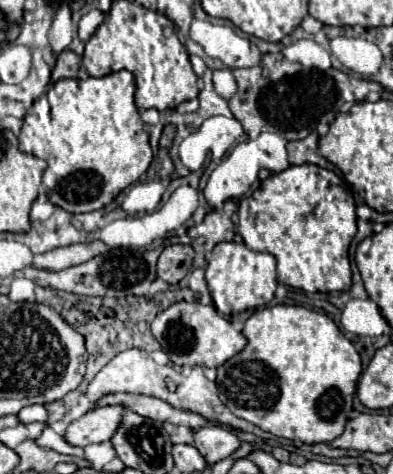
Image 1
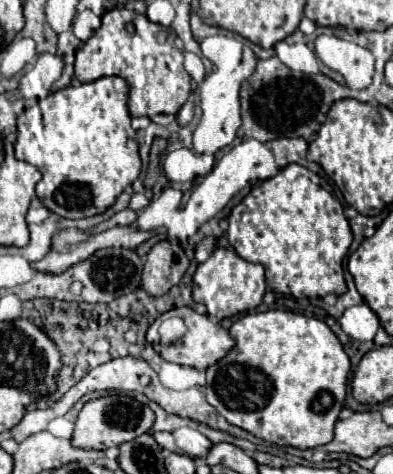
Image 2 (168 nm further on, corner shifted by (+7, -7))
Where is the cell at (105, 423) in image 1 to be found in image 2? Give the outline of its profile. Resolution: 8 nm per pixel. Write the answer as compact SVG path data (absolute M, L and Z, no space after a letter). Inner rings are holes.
M127 394L101 396L95 400L89 400L79 412L79 418L75 422L75 432L73 432L73 446L85 448L85 450L107 450L111 446L131 442L141 434L149 434L153 428L153 422L155 422L153 410L137 402L135 398Z

